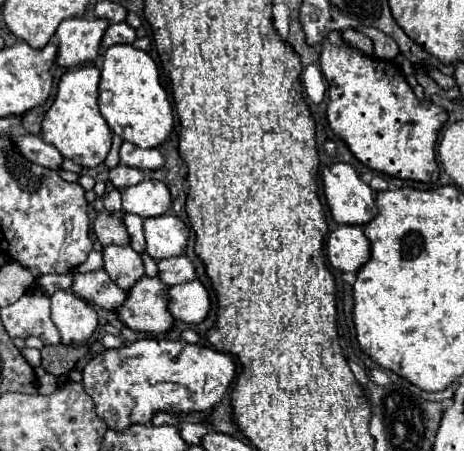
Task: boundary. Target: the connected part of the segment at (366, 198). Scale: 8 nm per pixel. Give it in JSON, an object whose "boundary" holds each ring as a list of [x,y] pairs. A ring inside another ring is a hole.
{"boundary":[[[347,163],[327,165],[321,173],[327,205],[339,225],[367,225],[377,215],[375,195]]]}

